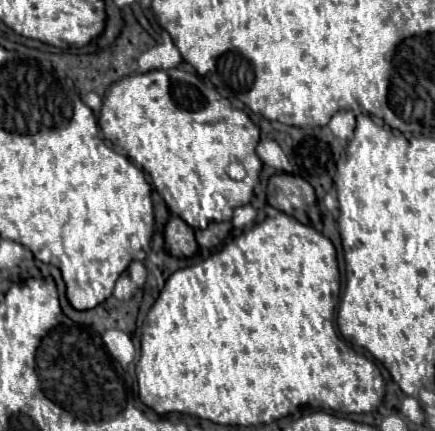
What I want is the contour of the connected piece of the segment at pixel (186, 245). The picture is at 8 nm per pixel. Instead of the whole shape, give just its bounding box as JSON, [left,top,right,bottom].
[164,216,198,258]

